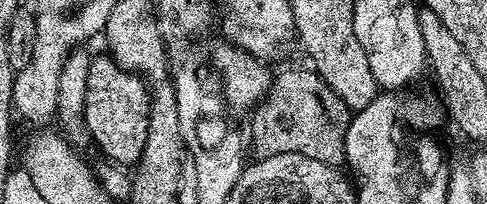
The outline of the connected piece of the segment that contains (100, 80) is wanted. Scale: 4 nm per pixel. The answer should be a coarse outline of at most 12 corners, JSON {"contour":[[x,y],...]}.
{"contour":[[112,56],[87,70],[84,131],[106,161],[143,154],[149,89]]}

